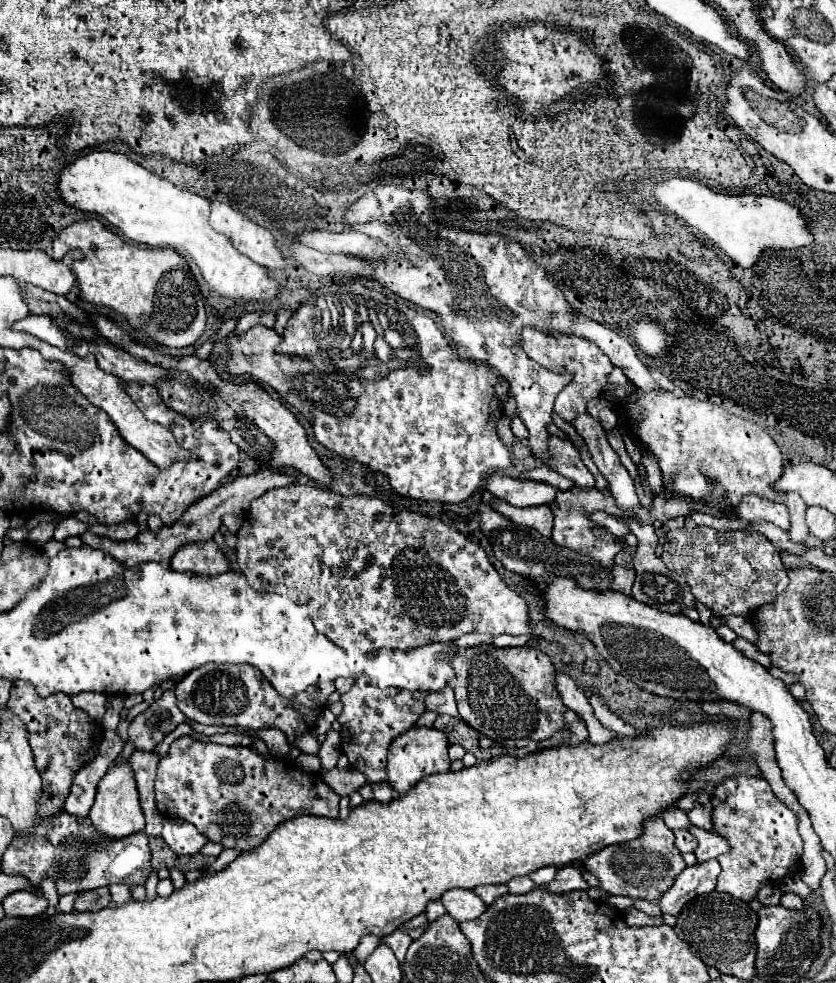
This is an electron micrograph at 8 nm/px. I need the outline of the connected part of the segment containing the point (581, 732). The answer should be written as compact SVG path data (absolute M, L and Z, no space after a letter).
M566 708L564 719L577 742L587 741L588 731L586 728L586 724L576 715L574 711Z

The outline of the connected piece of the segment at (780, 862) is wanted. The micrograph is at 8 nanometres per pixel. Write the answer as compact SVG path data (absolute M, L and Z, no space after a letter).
M732 776L716 786L712 804L714 828L730 844L730 852L718 856L722 872L716 890L732 894L738 900L754 900L762 884L776 884L782 876L800 872L802 838L798 834L798 818L774 796L764 778Z

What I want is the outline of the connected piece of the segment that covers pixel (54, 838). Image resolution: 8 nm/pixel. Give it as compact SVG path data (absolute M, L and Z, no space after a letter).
M54 814L54 818L38 818L38 834L30 842L22 842L14 838L2 856L2 872L6 874L20 874L32 882L34 892L42 896L40 884L44 878L50 878L56 884L56 890L60 896L64 894L74 894L74 892L84 892L84 890L94 890L100 886L110 886L110 884L144 884L152 872L150 864L150 848L148 848L148 836L146 834L132 834L132 838L118 838L118 842L106 842L102 834L94 834L94 826L90 826L90 818L82 818L78 822L76 818L70 818L70 814Z

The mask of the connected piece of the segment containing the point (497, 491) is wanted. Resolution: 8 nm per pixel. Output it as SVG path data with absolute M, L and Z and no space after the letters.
M490 474L490 478L486 478L486 490L492 492L496 498L518 508L550 504L554 502L554 496L558 492L554 486L544 482L520 480L520 478L500 476L500 474Z

